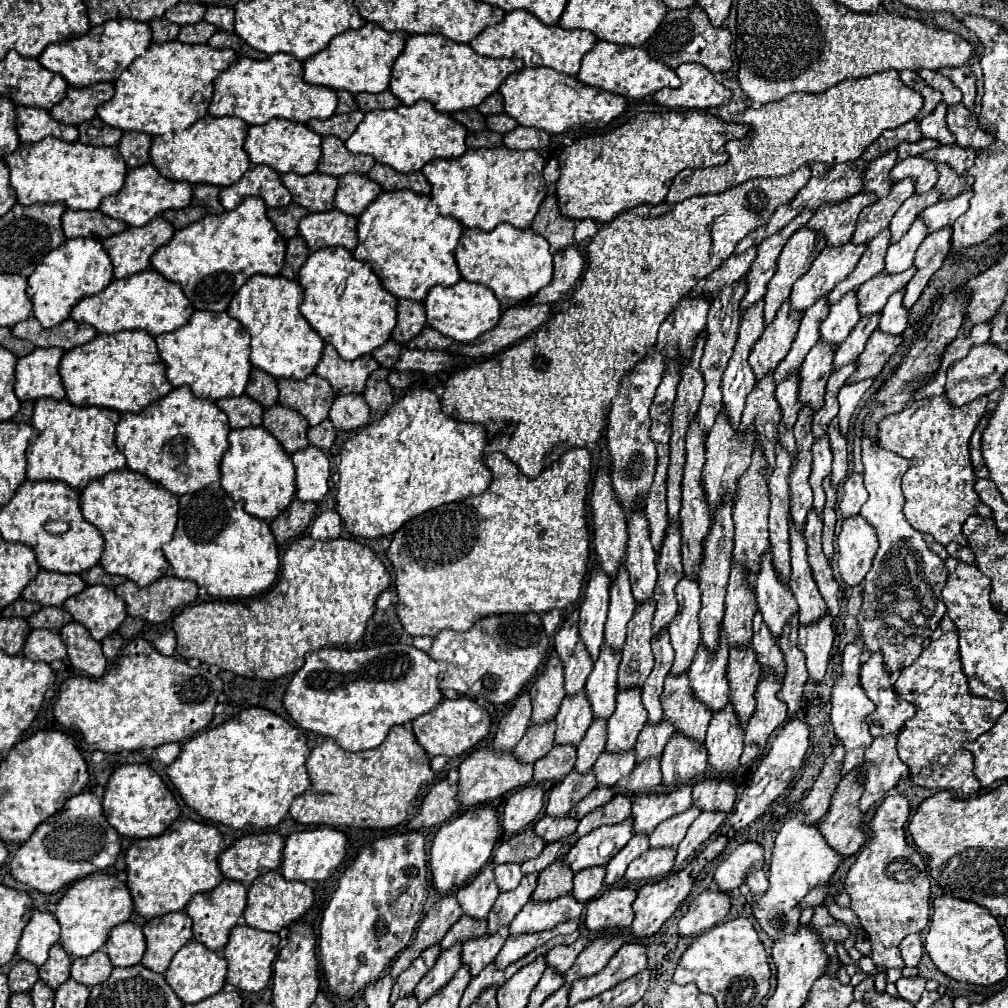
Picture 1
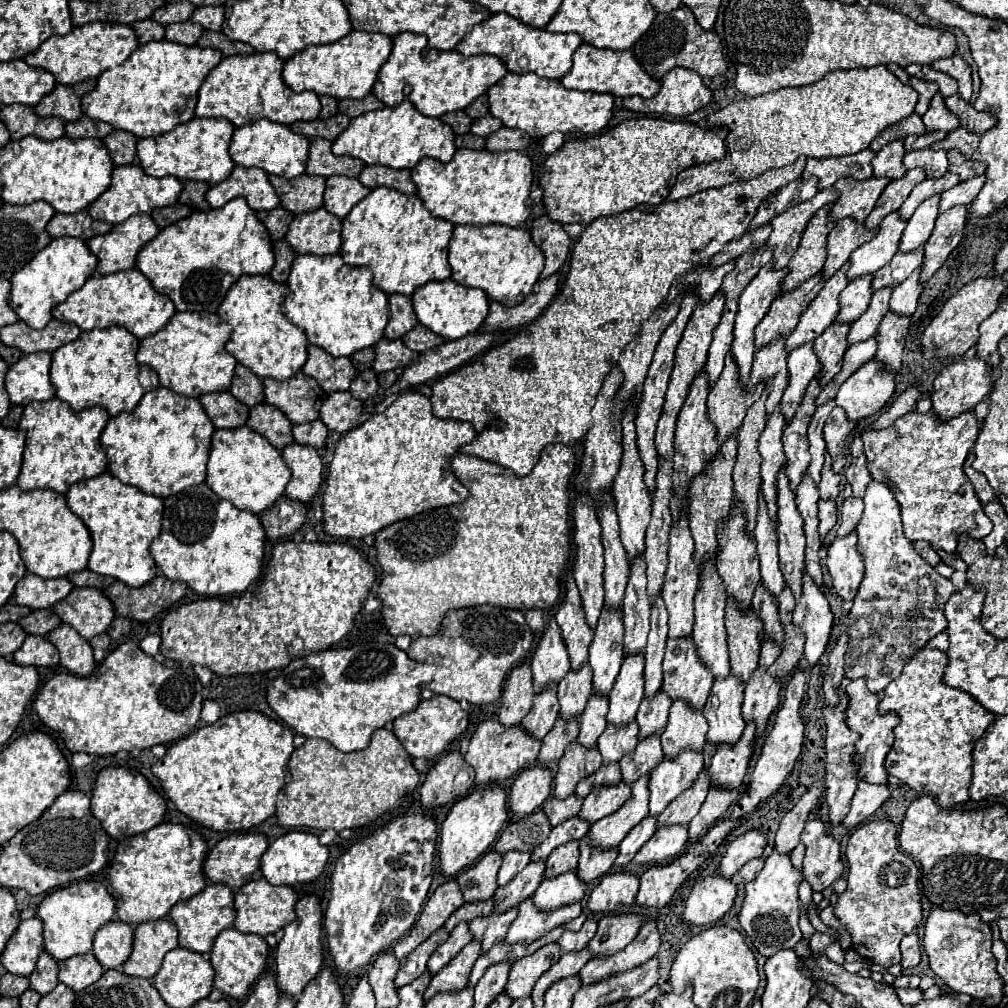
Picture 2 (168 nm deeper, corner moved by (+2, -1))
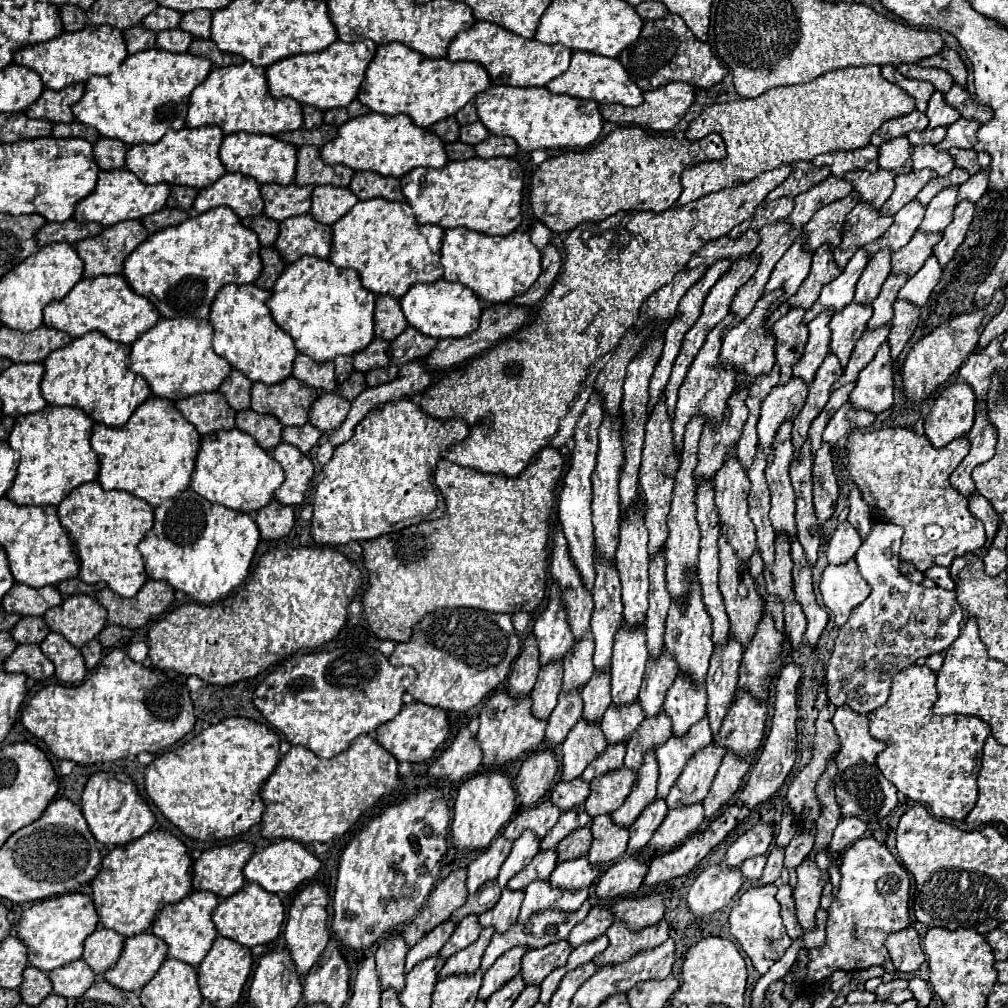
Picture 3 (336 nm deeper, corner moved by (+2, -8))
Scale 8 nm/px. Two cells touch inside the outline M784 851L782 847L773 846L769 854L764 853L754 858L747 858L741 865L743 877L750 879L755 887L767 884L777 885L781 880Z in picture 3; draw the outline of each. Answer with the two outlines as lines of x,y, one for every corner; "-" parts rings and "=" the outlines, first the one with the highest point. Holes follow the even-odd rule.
773,846
767,855
767,862
760,880
755,882
755,887
766,886
767,884
777,885
780,882
780,872
784,863
784,851
782,847
=
767,853
760,856
754,856
754,858
747,858
741,865
741,871
743,872
743,877
750,879
753,884
760,880
762,877
766,862

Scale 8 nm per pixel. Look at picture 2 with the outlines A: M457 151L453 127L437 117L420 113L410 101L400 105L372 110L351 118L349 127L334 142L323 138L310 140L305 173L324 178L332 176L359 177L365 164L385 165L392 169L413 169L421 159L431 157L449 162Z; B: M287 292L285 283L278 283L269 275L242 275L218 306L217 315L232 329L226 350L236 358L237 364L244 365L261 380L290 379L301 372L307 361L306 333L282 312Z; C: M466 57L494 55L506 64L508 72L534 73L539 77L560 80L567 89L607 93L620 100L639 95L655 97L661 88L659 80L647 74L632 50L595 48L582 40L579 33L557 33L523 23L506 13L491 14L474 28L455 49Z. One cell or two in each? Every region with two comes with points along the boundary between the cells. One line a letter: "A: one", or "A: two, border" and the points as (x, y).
A: two, border (333, 142), (331, 150), (335, 154), (355, 156), (364, 164)
B: one
C: two, border (583, 42), (573, 52), (571, 67), (558, 79)

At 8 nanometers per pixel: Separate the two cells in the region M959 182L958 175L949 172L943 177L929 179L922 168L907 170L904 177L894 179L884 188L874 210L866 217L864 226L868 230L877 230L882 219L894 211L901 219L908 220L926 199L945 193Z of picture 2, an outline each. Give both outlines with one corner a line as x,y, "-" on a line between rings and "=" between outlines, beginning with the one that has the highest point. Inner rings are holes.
922,168
907,170
904,177
894,179
882,191
874,210
866,217
864,226
868,230
877,230
882,219
900,208
904,200
918,183
926,179
926,173
=
945,173
943,177
929,179
926,178
921,183
918,183
914,189
908,195
908,198
904,200
904,203
897,209
898,216
901,216
901,219
908,220
916,211
916,208
922,204
922,202
929,199
934,195
942,194
952,189
957,183
960,182
958,175
953,173

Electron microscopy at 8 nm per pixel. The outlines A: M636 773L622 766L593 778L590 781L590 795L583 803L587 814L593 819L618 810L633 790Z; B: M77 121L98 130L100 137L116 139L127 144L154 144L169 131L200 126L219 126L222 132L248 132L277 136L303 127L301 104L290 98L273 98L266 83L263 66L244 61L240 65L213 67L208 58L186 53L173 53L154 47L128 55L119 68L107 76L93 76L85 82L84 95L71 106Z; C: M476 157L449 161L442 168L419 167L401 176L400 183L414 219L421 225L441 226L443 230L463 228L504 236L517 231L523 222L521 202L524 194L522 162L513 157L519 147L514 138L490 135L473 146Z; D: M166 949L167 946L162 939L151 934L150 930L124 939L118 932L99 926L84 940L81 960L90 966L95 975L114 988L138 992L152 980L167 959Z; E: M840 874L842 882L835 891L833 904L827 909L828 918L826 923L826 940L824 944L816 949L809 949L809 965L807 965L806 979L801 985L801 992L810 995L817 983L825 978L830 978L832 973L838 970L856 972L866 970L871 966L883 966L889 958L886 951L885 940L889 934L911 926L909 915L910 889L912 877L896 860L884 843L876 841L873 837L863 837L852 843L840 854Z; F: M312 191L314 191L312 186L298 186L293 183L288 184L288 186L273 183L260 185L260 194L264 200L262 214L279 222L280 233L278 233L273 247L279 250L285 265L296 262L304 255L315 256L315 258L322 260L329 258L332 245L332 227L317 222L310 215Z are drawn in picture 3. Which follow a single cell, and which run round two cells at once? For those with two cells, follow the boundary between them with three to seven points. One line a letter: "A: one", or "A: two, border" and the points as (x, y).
A: one
B: two, border (213, 67), (189, 96), (185, 126)
C: two, border (476, 157), (494, 157), (512, 157)
D: two, border (125, 939), (117, 960), (101, 977)
E: one
F: two, border (308, 213), (286, 217), (279, 222)

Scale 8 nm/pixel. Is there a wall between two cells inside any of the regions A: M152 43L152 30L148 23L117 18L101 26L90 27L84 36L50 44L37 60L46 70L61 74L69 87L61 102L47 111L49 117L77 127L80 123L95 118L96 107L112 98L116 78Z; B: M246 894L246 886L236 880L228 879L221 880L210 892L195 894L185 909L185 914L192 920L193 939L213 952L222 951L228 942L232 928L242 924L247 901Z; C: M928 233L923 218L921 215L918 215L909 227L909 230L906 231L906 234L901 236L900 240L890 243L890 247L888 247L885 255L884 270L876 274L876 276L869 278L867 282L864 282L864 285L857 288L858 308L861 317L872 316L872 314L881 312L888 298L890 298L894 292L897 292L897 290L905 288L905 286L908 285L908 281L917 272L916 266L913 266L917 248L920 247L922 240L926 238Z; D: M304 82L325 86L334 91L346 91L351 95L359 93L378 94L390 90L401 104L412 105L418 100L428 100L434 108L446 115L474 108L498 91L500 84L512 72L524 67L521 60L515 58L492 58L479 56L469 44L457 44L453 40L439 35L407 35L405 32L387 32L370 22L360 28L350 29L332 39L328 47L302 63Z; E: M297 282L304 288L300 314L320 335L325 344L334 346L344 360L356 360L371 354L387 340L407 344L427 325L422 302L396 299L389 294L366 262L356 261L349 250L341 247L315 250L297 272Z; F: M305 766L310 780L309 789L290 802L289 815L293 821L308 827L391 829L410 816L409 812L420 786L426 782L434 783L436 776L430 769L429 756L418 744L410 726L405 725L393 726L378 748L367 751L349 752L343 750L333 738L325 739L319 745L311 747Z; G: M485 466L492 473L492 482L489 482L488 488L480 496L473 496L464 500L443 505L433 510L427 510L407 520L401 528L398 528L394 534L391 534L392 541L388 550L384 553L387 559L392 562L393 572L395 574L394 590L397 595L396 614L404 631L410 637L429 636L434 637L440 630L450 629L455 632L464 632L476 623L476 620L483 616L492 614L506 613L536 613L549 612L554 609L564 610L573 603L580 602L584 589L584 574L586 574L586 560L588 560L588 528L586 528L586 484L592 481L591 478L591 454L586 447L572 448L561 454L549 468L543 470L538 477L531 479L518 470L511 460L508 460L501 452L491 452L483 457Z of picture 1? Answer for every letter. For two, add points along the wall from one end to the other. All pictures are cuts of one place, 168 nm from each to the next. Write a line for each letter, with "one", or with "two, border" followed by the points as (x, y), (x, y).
A: two, border (112, 83), (100, 81), (85, 86), (69, 86)
B: one
C: two, border (912, 265), (899, 272), (883, 270)
D: two, border (407, 35), (400, 53), (391, 66), (387, 89)
E: two, border (398, 299), (396, 321), (391, 330), (391, 338)
F: one
G: one

